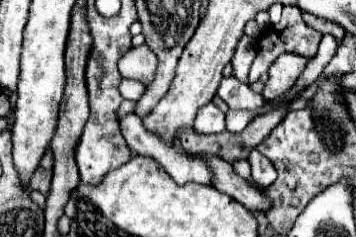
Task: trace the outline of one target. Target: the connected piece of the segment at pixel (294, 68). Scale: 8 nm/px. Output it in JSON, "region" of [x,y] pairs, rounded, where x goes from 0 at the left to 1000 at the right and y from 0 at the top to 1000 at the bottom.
{"region":[[[823,219],[789,228],[756,287],[750,422],[767,422],[767,414],[801,397],[823,363],[823,346],[846,321],[857,278],[862,278],[857,236],[834,236]]]}

